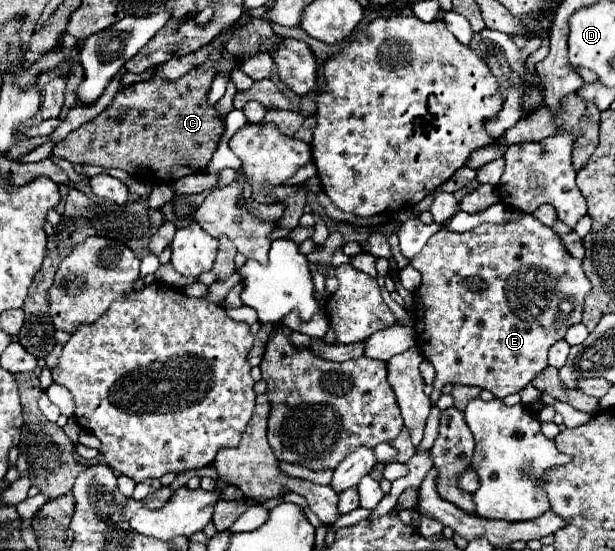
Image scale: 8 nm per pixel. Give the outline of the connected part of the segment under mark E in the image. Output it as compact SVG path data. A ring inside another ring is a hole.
M522 215L518 221L510 221L510 223L504 223L504 225L494 225L494 223L480 223L478 227L466 231L466 233L454 233L454 231L448 231L446 227L438 229L426 243L424 251L410 261L410 265L414 269L418 269L422 273L422 283L416 291L416 325L414 325L414 331L416 331L416 337L418 337L418 347L422 349L424 357L434 365L436 369L436 377L434 377L434 383L432 385L433 391L430 395L431 405L436 405L442 390L442 387L446 383L460 383L460 385L476 385L480 389L488 389L496 399L504 399L506 395L512 395L512 393L518 393L522 391L544 367L548 367L546 359L548 359L548 349L560 341L564 337L564 333L568 331L570 325L576 325L582 321L582 311L584 311L584 297L590 293L590 281L586 279L584 271L582 271L582 261L572 257L560 235L556 235L550 227L546 227L544 223L540 223L536 217L532 215ZM568 305L568 313L562 313L562 307Z

